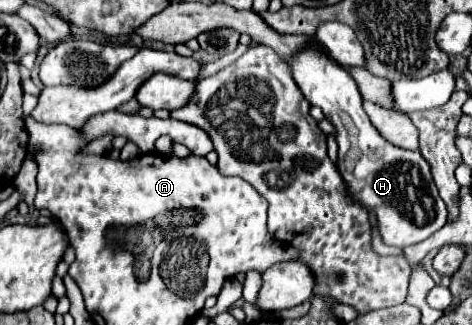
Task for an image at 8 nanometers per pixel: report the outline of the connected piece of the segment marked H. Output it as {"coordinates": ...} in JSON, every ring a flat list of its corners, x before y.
{"coordinates":[[316,48,298,52,294,58,286,58,286,62,292,66,294,80,306,100,322,108,324,118,334,126,338,142,338,172,350,190,350,198,360,202,366,212,374,212,382,242,406,248,440,230,448,220,448,210,432,180,430,164,418,150,402,150,382,138,362,108,362,96,352,76]]}

